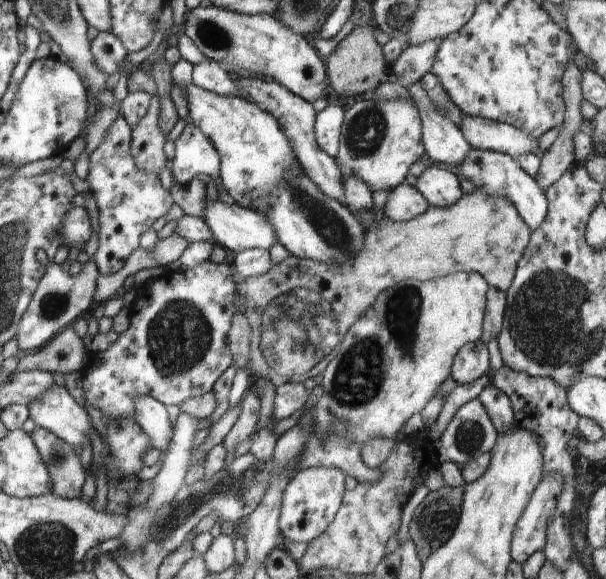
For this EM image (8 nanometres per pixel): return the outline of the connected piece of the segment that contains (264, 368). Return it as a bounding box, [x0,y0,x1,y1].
[241,187,531,387]

